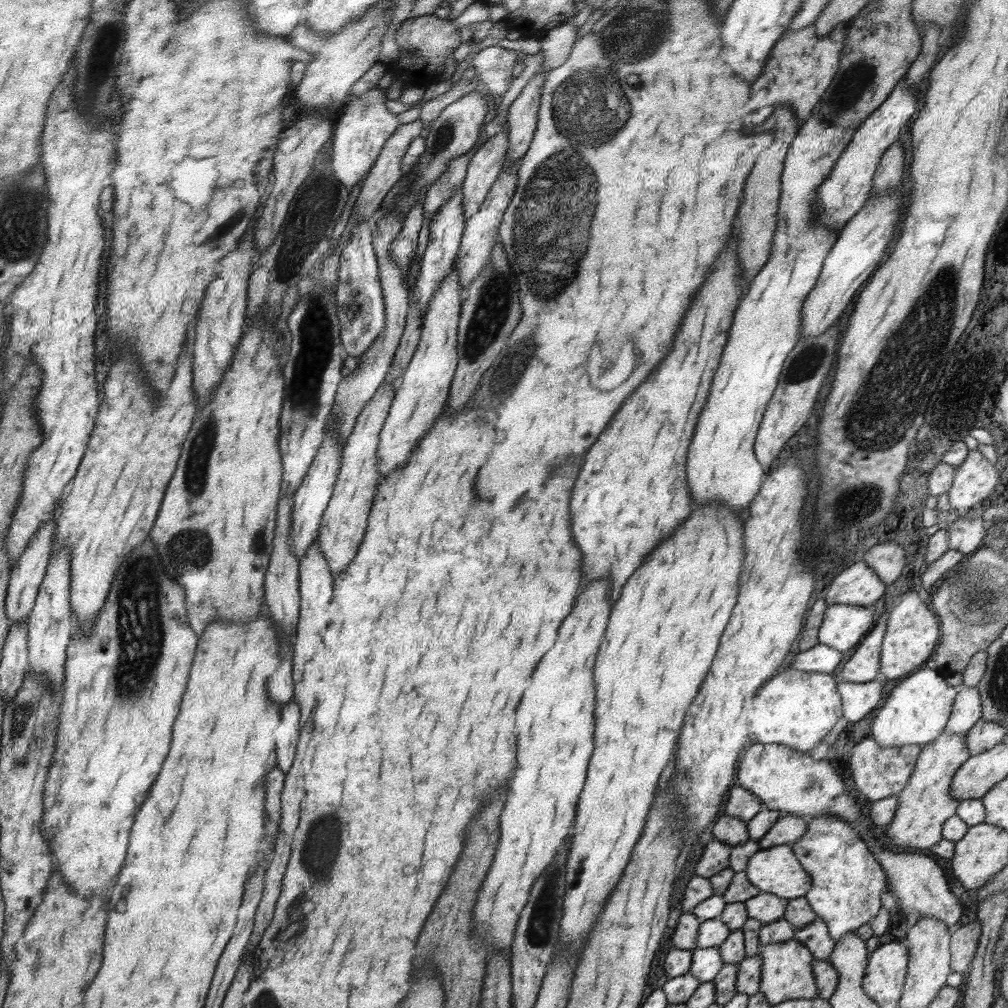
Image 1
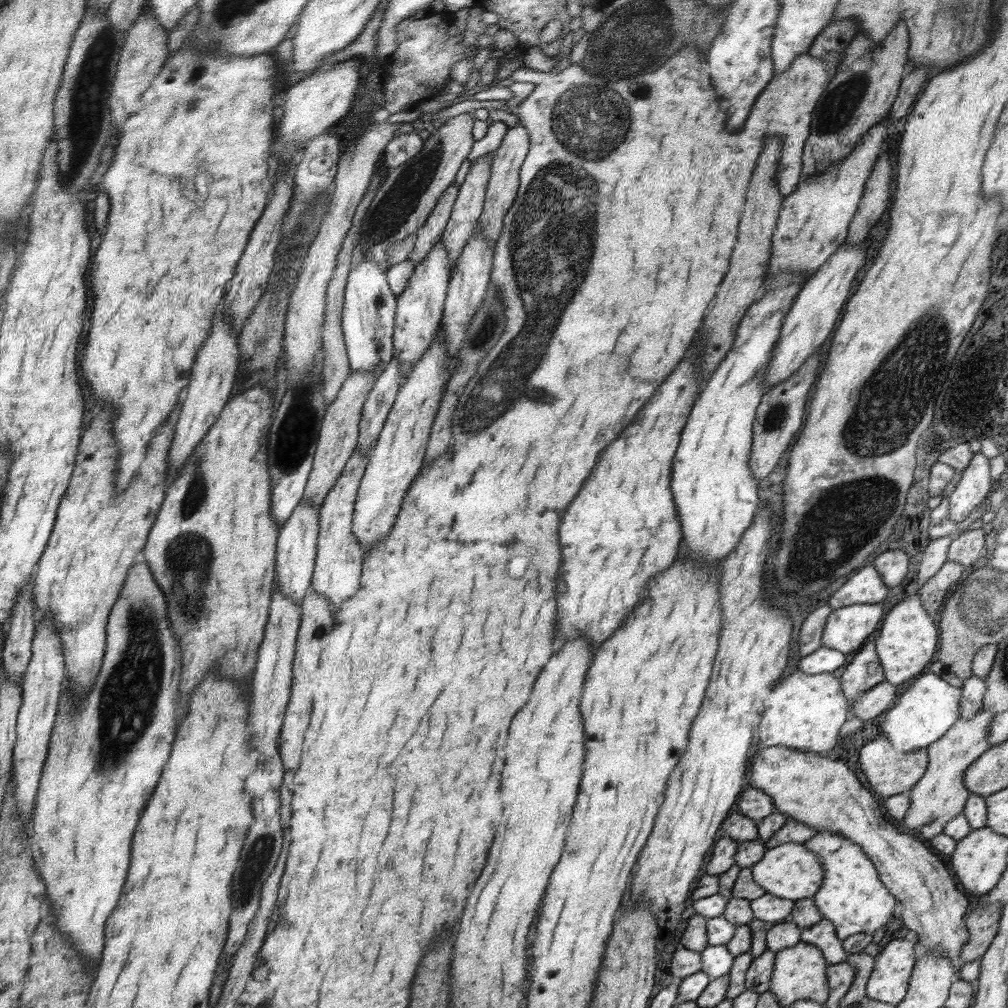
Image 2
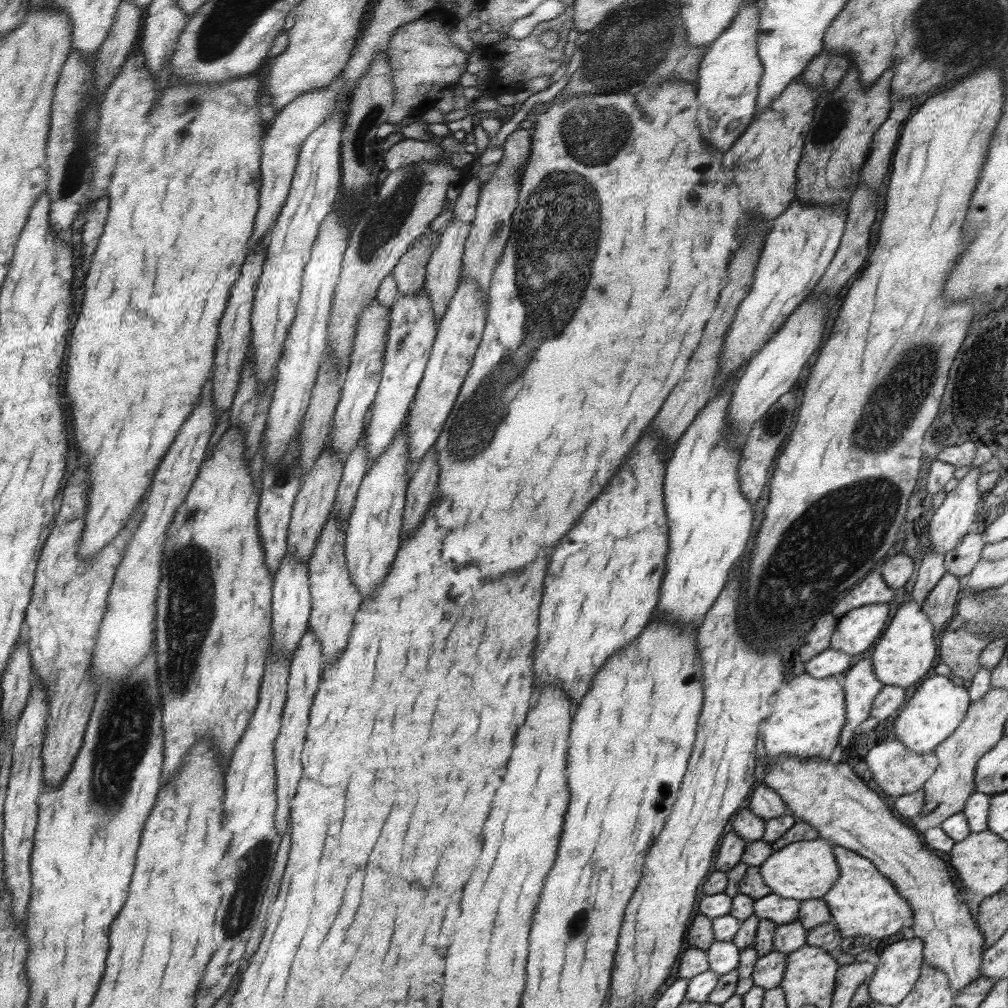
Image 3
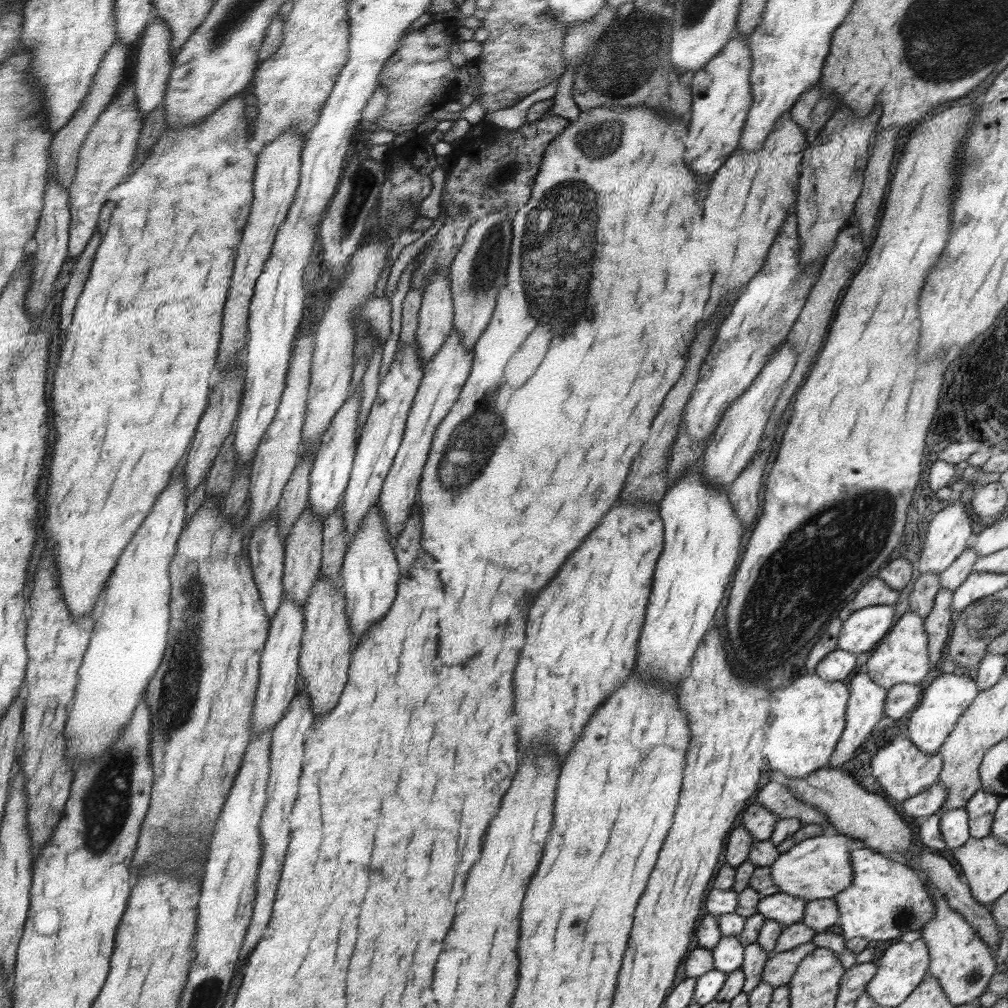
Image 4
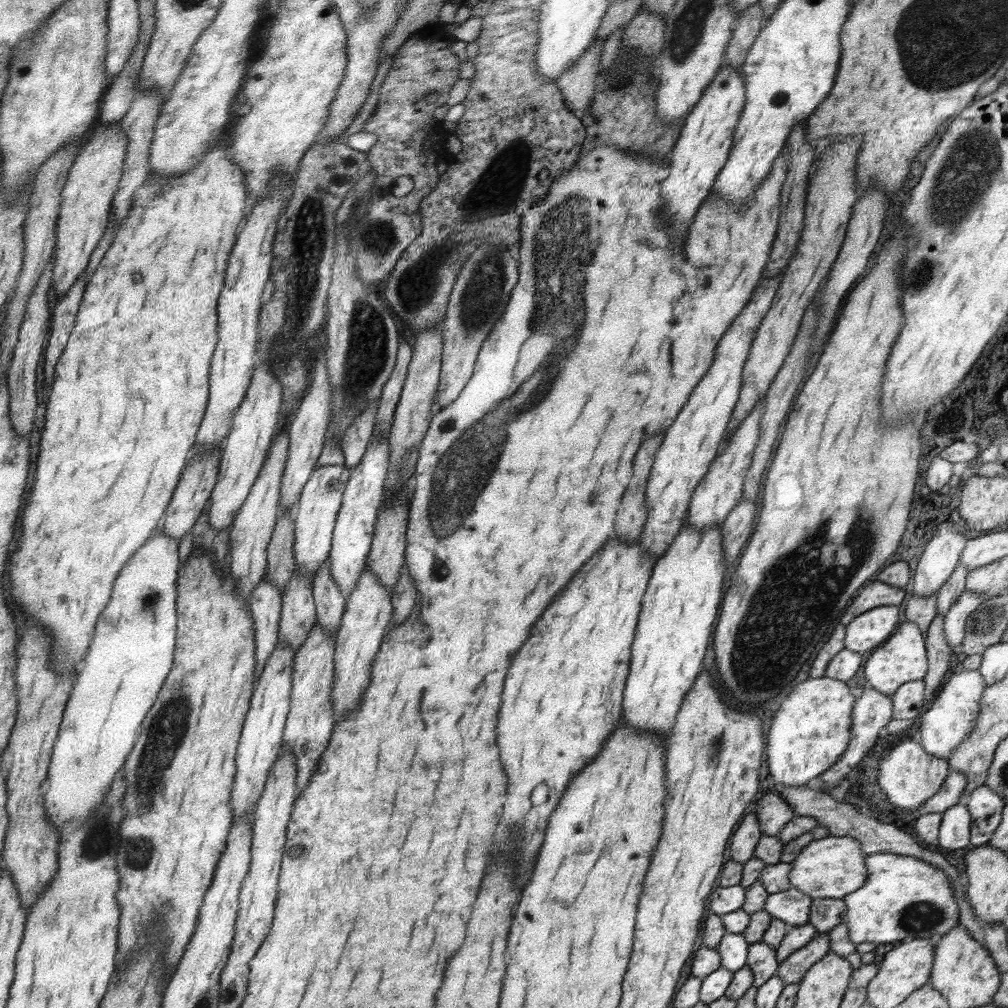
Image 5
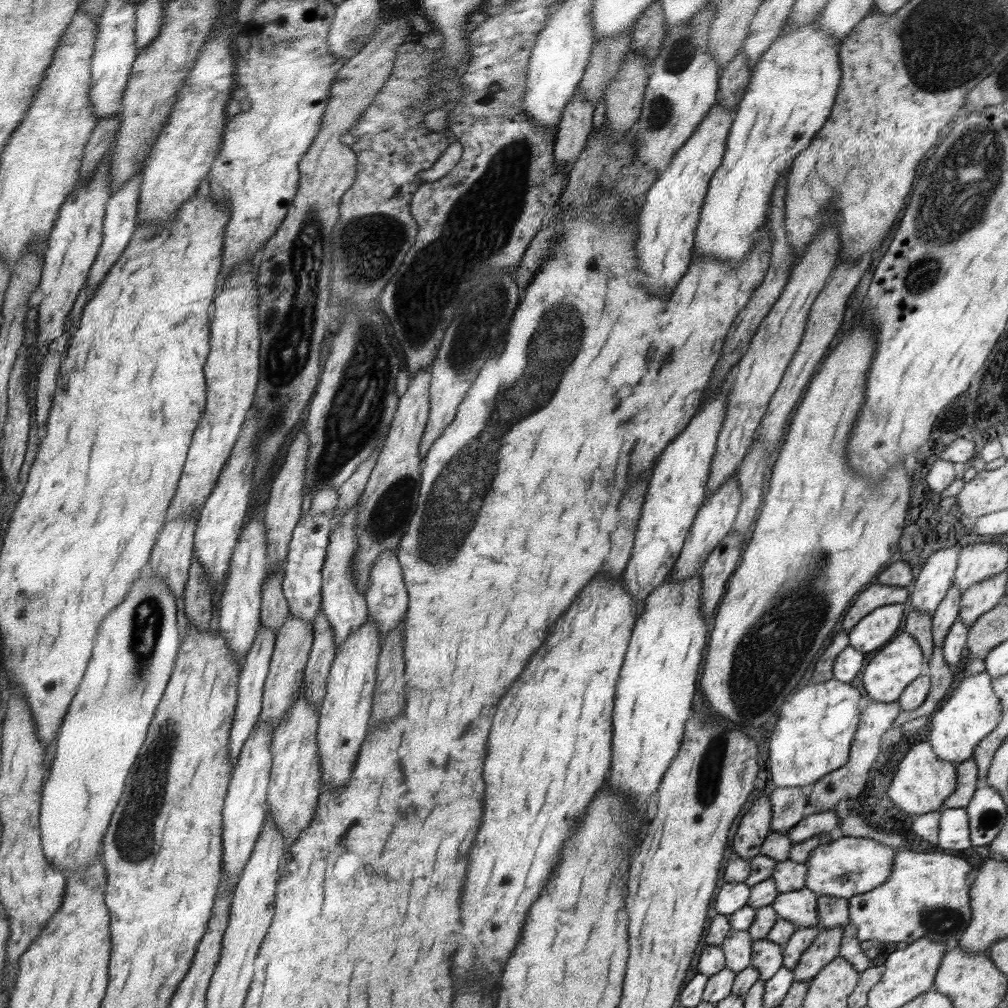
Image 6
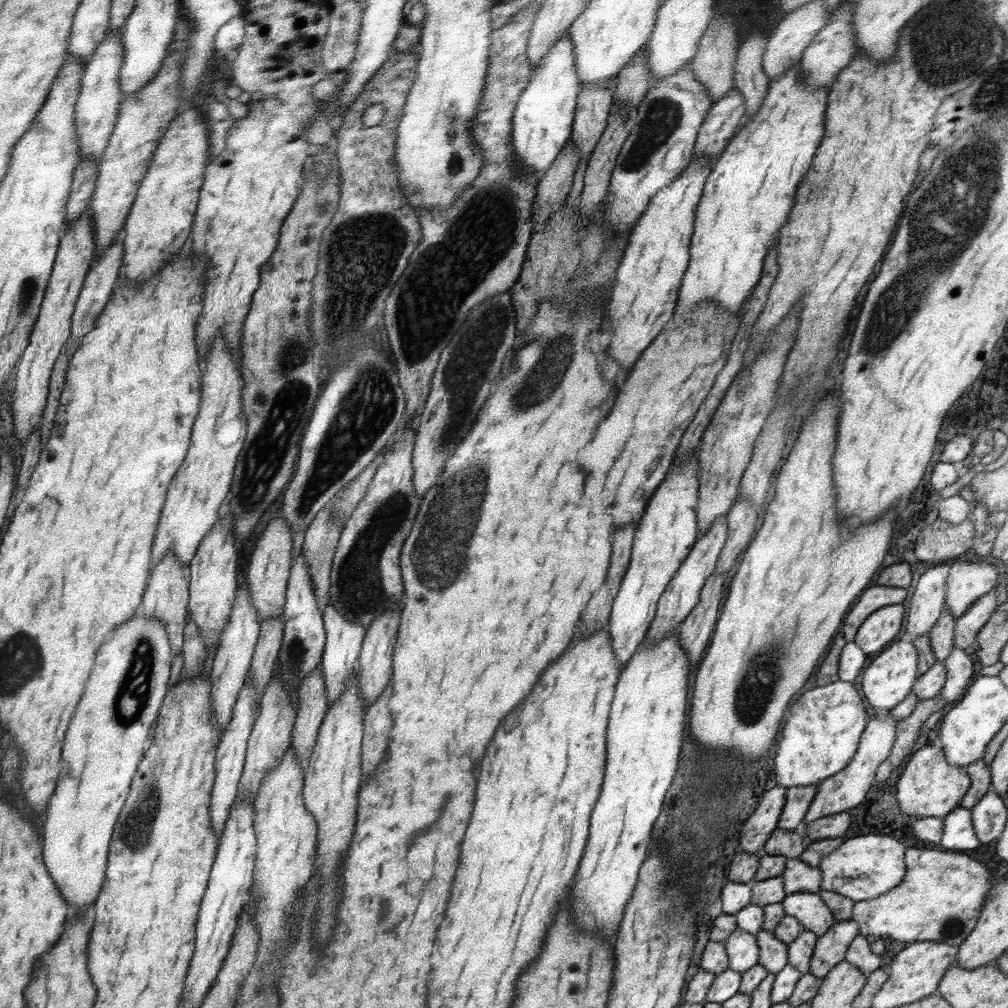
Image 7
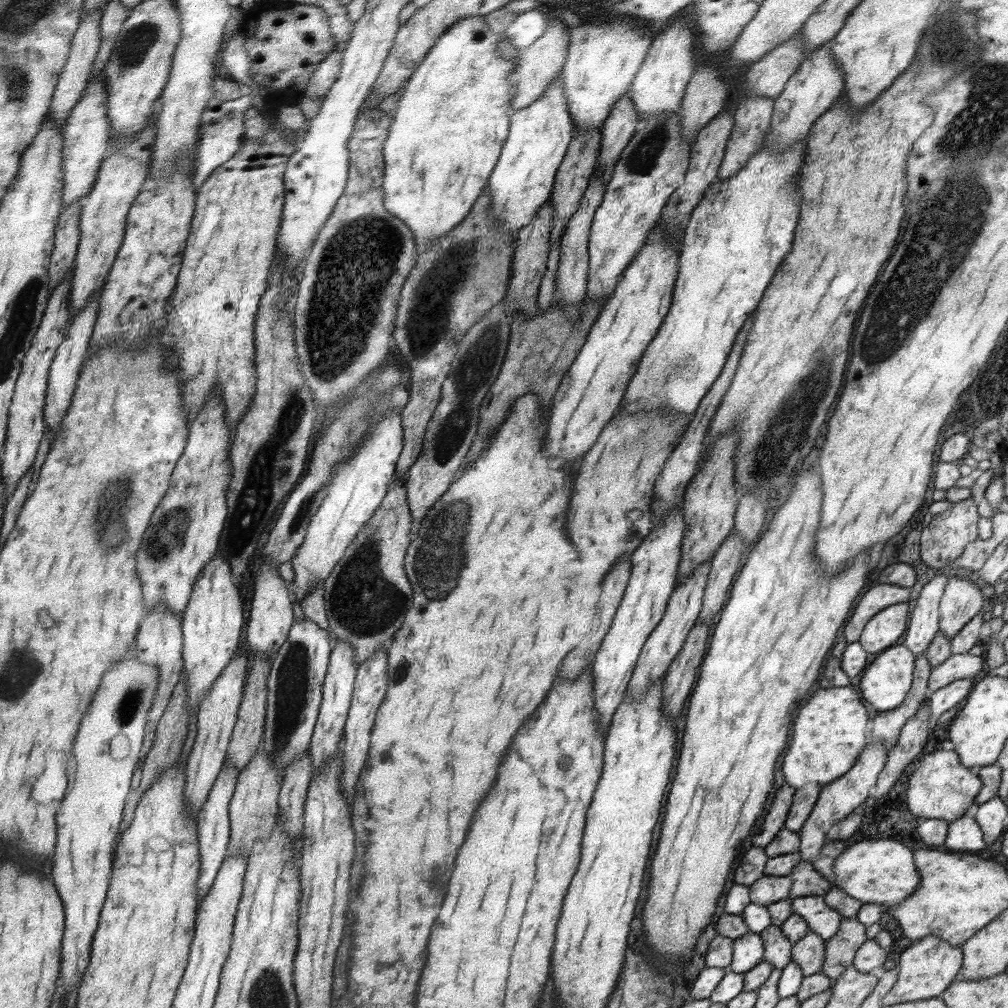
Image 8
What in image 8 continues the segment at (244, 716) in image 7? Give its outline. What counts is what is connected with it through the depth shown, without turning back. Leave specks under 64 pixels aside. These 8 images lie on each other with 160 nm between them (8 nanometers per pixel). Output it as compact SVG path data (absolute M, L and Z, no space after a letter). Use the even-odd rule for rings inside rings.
M223 765L222 770L219 772L218 780L212 786L210 796L208 796L208 800L204 804L205 807L197 814L197 833L201 856L200 876L197 880L199 904L202 903L202 899L210 894L210 890L219 874L219 868L222 867L229 854L231 842L230 804L231 798L235 794L238 778L239 772L234 767Z

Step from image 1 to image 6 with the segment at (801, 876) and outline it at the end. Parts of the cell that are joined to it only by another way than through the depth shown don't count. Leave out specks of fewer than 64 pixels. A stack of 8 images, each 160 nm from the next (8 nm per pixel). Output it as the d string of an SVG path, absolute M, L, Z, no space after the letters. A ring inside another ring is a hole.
M835 835L827 838L808 855L805 887L817 896L849 899L878 888L891 873L896 848L884 846L871 838Z

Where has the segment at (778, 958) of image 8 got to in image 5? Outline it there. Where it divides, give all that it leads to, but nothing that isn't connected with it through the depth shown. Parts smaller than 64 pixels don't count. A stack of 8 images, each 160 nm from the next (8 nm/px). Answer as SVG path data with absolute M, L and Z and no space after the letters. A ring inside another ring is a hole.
M758 942L749 946L746 967L754 975L753 986L758 988L775 975L780 964L775 950L764 942Z

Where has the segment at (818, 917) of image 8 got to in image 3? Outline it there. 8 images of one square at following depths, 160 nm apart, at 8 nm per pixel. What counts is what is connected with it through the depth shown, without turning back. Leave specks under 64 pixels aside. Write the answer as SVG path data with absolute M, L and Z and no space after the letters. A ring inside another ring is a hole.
M772 893L755 899L753 909L754 915L759 919L768 919L777 925L783 925L797 921L799 906L799 900L785 899Z

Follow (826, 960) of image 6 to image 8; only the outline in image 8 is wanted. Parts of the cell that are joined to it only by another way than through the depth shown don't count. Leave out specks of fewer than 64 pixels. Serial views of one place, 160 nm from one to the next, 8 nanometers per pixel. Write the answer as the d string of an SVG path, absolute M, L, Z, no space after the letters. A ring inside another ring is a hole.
M843 918L838 932L825 941L822 974L835 980L853 965L856 951L866 942L866 927L856 918Z

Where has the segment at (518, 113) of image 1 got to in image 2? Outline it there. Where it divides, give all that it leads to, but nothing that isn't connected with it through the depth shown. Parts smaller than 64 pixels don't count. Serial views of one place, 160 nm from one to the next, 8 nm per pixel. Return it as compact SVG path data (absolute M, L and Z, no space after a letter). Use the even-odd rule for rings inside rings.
M520 121L514 127L510 127L504 135L501 145L495 150L495 157L491 166L491 178L487 184L486 206L483 208L483 215L480 215L478 224L483 235L493 245L498 240L502 228L504 228L503 218L508 214L508 210L515 204L517 192L519 189L519 172L524 159L529 153L529 134Z

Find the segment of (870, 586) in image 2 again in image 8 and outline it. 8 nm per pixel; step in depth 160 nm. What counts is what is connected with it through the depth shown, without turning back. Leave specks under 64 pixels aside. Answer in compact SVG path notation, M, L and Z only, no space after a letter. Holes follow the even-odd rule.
M878 584L870 588L856 604L852 616L844 625L844 638L847 643L859 642L862 631L869 620L876 616L877 612L892 606L893 604L907 603L910 600L910 589L893 584Z

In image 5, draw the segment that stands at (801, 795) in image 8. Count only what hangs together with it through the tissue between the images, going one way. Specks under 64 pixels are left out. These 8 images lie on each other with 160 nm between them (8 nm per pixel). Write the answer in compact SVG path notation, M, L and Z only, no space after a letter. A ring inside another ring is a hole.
M770 790L756 805L756 817L762 835L776 837L796 814L779 792Z

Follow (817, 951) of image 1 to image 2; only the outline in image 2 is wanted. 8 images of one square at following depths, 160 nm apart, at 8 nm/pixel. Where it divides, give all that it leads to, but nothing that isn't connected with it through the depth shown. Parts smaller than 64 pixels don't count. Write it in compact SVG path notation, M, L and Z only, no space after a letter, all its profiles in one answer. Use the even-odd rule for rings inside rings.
M824 918L814 926L801 929L801 940L819 948L828 965L845 962L849 954L844 948L843 940L836 936L835 929L829 920Z

